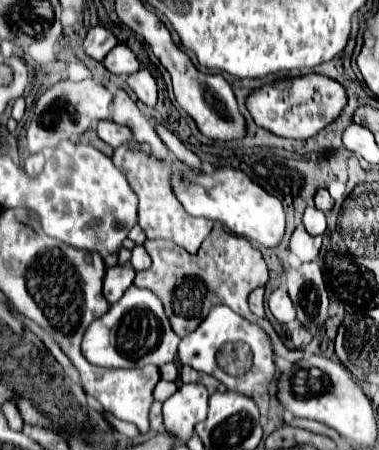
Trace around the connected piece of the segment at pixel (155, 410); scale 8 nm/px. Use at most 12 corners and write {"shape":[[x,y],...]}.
{"shape":[[162,402],[150,408],[150,428],[162,430]]}

